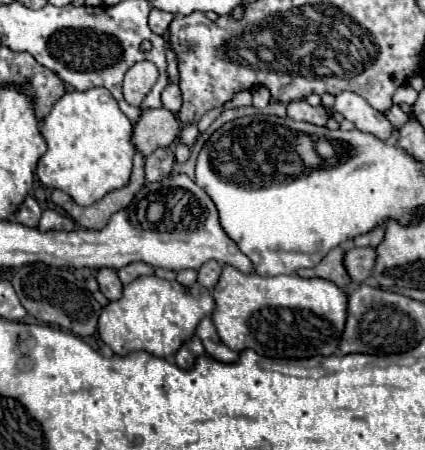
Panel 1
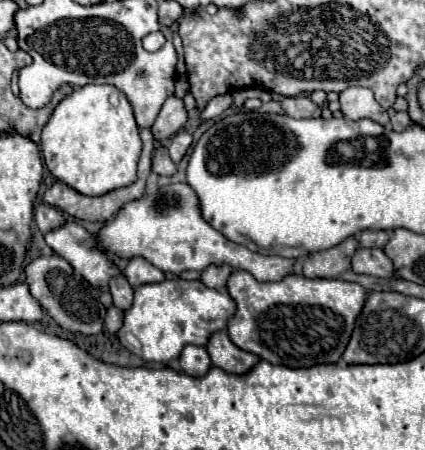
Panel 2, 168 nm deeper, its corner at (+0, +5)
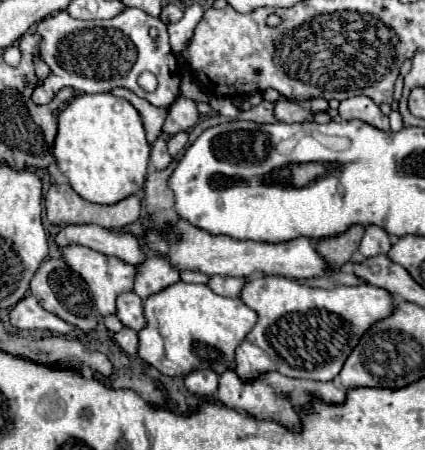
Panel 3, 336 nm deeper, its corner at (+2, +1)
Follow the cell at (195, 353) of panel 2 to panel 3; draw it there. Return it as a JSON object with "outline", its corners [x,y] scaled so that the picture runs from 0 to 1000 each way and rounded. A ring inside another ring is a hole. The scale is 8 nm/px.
{"outline":[[[464,820],[435,833],[435,860],[478,887],[496,887],[511,869],[511,829],[496,820]]]}

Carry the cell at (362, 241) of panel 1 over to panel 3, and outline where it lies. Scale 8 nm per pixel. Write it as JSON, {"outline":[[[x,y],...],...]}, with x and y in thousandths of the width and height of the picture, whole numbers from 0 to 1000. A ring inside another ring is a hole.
{"outline":[[[864,504],[854,536],[845,544],[845,562],[849,571],[878,571],[878,567],[896,567],[911,562],[920,553],[920,536],[915,522],[896,509],[896,504]]]}

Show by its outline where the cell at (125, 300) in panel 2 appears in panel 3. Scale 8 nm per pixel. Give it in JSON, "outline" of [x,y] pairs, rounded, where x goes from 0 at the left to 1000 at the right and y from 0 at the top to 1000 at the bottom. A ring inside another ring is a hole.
{"outline":[[[299,647],[275,660],[275,704],[294,727],[308,727],[313,736],[327,736],[341,722],[336,709],[336,669],[322,651]]]}

